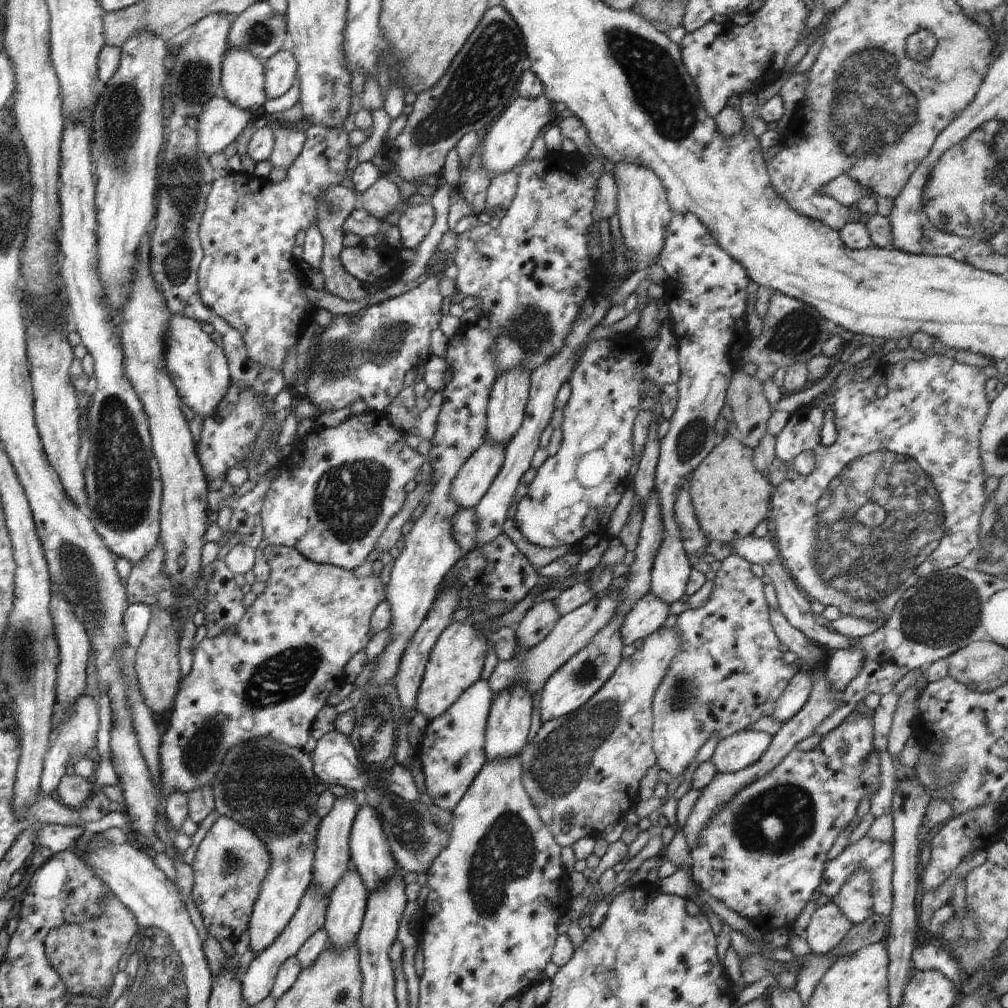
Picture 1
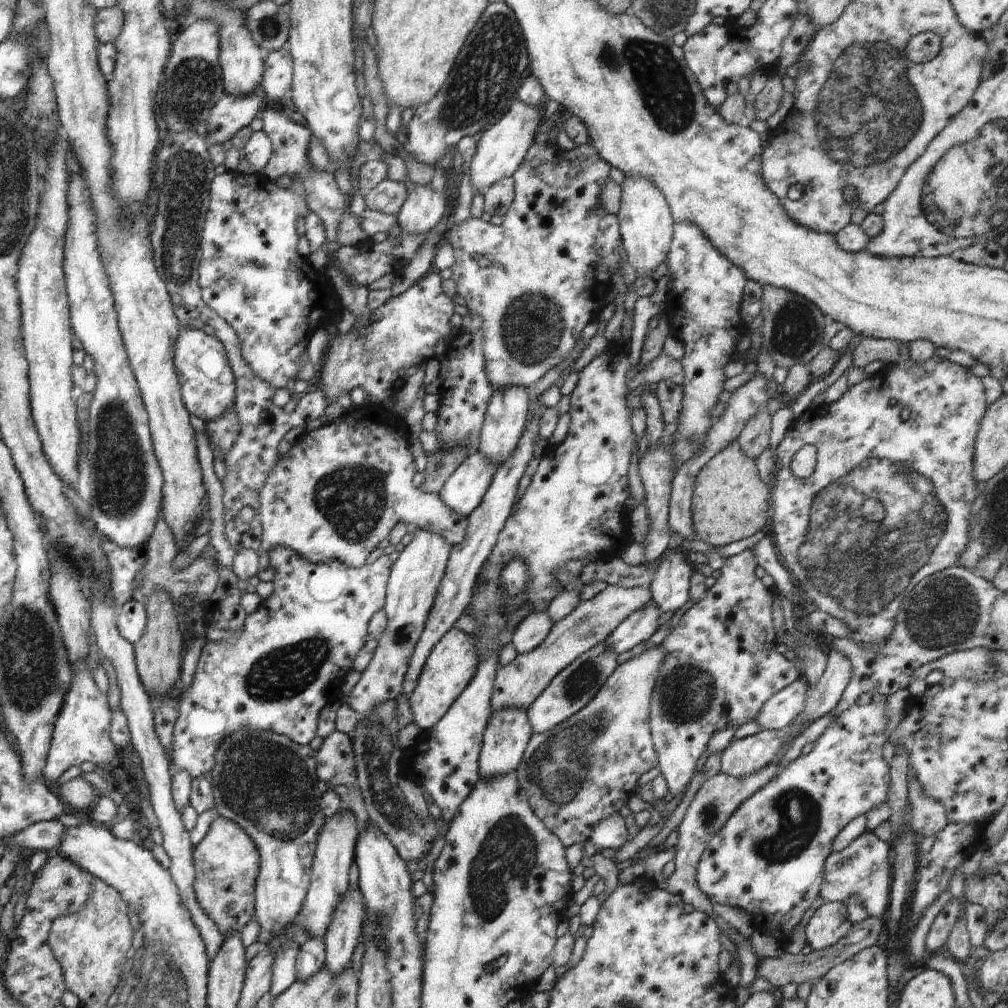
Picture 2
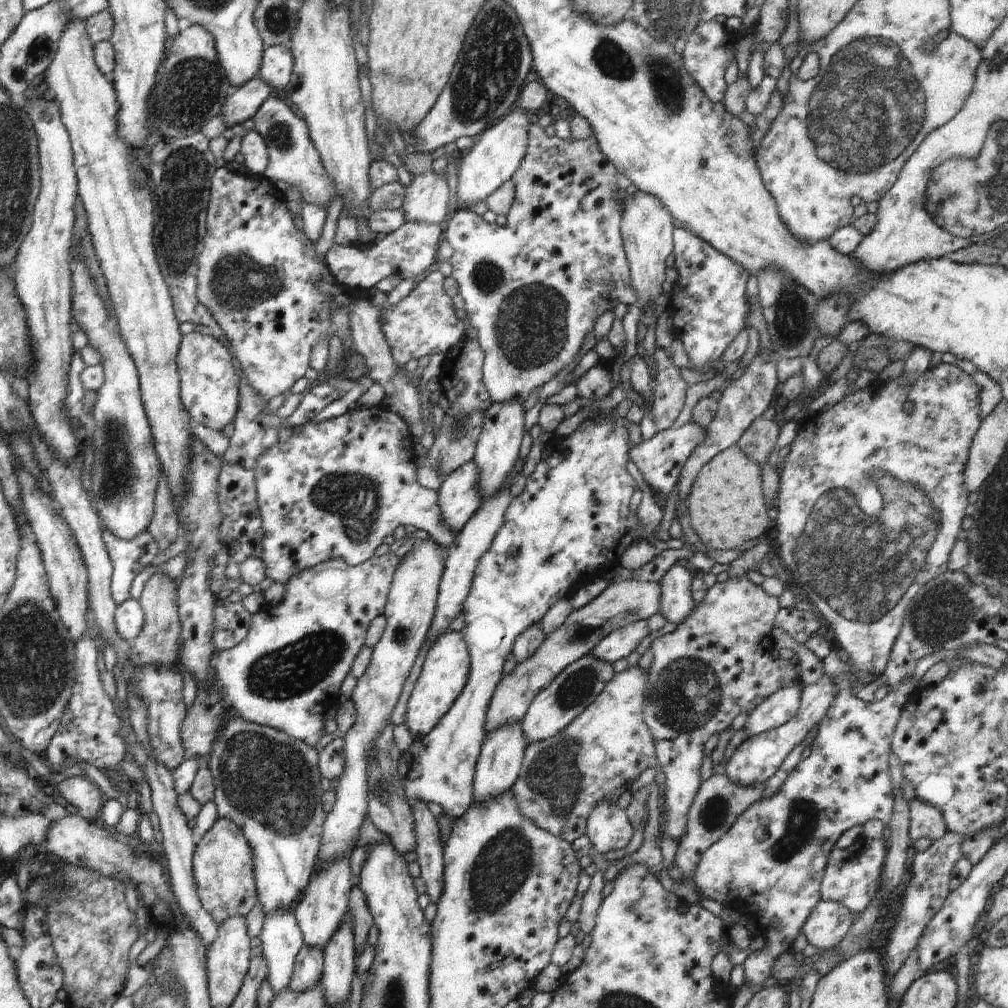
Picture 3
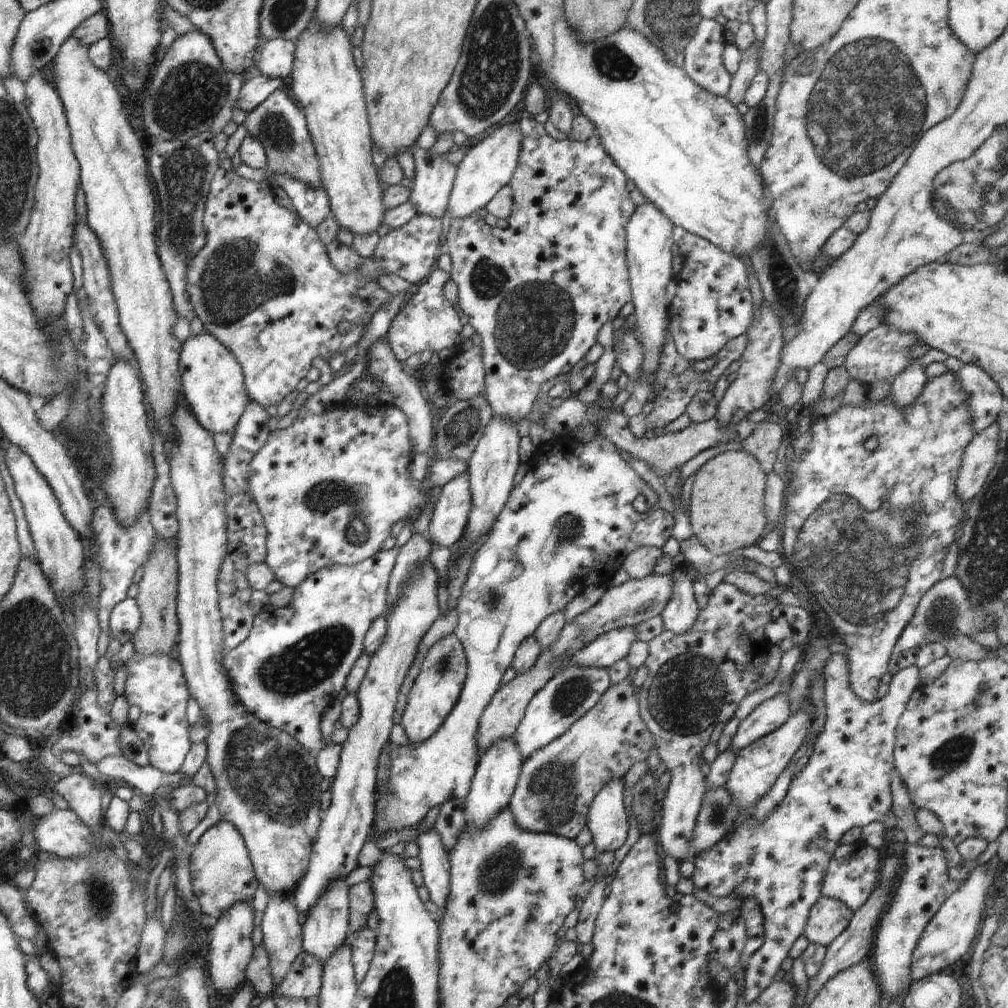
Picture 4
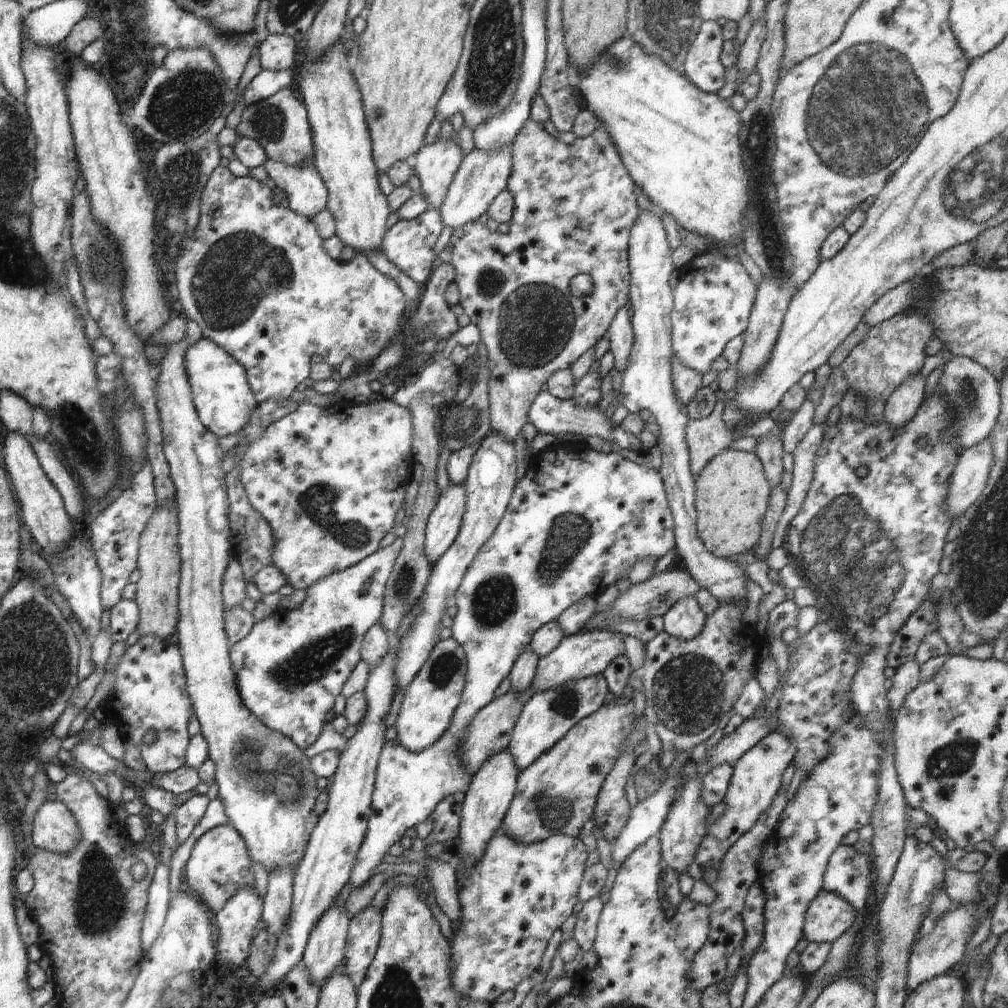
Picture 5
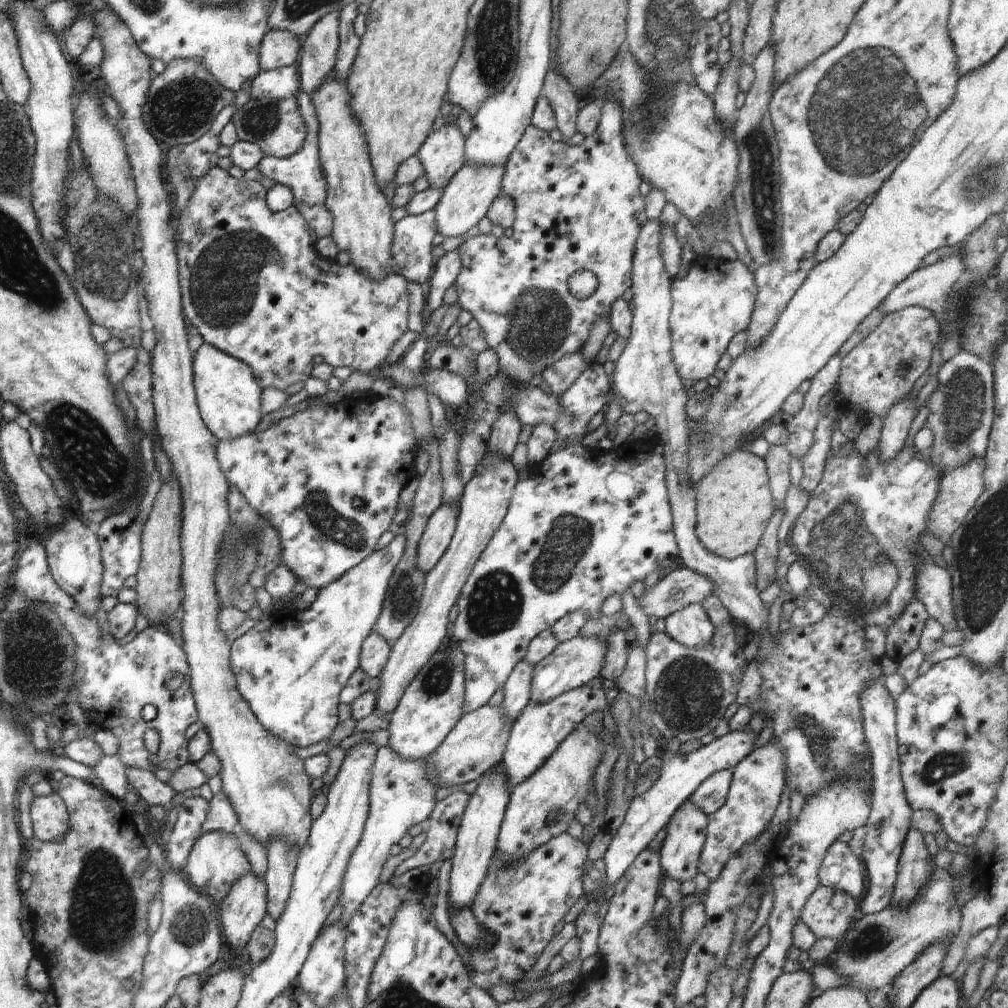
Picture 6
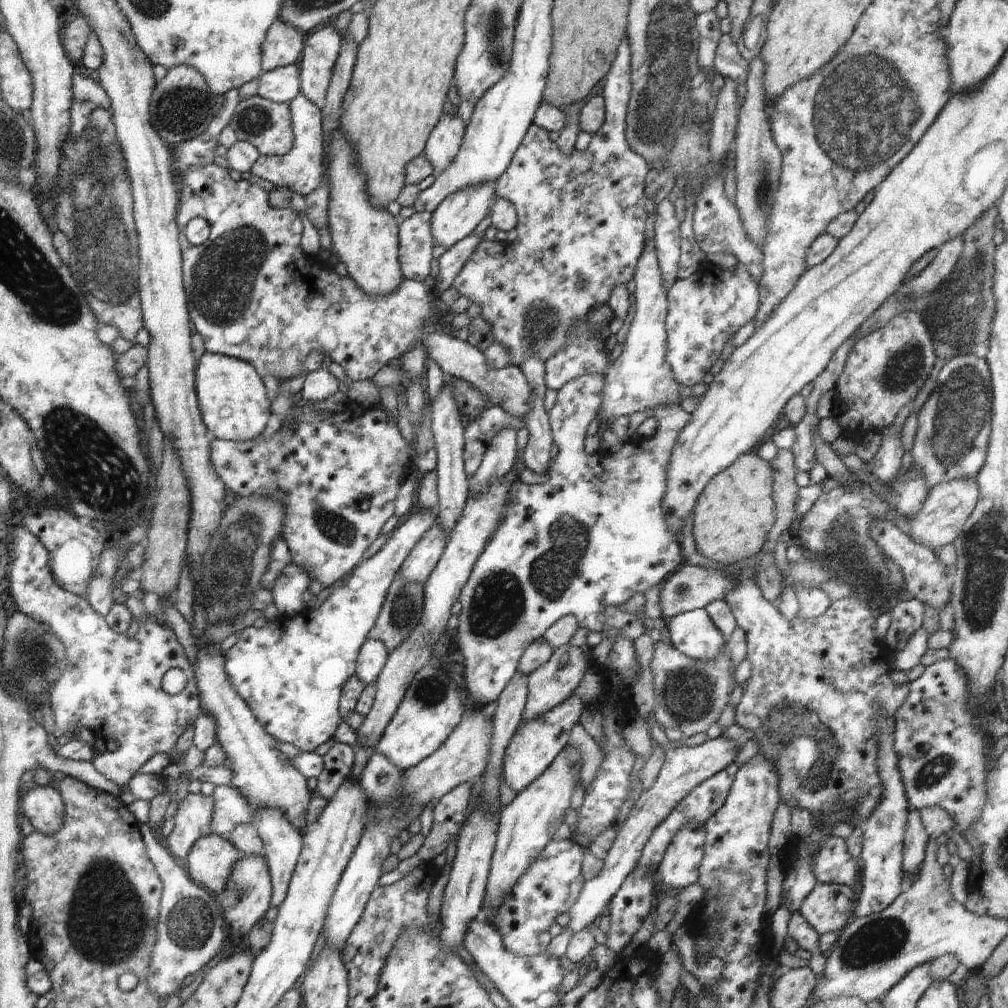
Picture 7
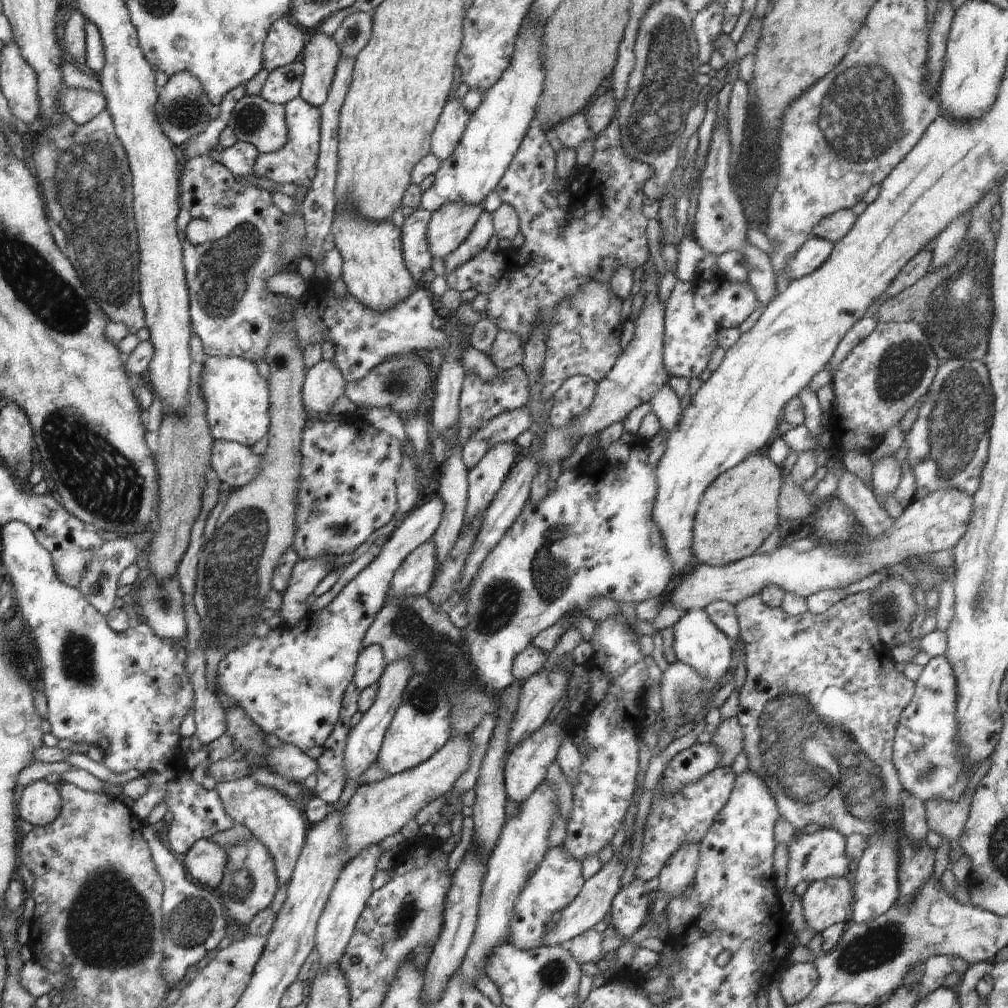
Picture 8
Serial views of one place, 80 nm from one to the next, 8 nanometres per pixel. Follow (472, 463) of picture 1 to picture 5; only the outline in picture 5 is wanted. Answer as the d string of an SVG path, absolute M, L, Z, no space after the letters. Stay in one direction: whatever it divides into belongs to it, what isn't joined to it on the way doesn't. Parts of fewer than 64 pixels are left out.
M450 484L440 494L425 528L425 553L431 566L454 544L466 510L464 484Z

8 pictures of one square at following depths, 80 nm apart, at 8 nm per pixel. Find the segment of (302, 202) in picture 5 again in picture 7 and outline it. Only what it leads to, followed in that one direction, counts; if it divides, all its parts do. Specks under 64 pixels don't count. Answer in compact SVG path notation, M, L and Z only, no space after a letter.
M302 93L293 98L289 105L293 122L294 146L292 150L284 156L260 156L251 171L264 180L270 180L276 187L289 188L293 194L306 198L321 185L325 176L325 166L323 165L325 138L322 128L322 113L321 108L311 103Z

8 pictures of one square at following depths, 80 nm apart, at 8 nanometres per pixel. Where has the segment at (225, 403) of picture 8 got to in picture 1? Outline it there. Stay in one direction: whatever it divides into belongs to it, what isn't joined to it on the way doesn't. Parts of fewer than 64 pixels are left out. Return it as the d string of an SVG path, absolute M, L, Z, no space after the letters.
M172 315L165 326L163 356L167 373L177 388L179 397L186 406L203 419L214 412L226 394L231 380L226 355L208 335L199 322L184 315Z

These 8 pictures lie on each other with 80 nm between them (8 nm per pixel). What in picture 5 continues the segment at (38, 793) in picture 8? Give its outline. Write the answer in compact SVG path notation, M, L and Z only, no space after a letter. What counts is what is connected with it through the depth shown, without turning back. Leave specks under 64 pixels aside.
M60 800L46 801L34 816L33 849L70 852L81 841L75 816Z

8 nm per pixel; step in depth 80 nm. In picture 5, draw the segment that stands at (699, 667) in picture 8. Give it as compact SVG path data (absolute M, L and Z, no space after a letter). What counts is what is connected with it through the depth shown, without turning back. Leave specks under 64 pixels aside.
M694 597L681 598L663 616L664 631L673 637L688 640L695 637L704 626L705 614Z

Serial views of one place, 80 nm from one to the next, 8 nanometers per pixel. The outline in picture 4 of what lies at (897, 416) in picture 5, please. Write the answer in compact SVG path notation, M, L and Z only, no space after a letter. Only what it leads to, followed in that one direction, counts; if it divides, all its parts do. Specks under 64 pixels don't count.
M912 362L897 374L891 385L890 393L891 399L897 407L904 408L916 400L929 379L924 370L925 367L918 362Z

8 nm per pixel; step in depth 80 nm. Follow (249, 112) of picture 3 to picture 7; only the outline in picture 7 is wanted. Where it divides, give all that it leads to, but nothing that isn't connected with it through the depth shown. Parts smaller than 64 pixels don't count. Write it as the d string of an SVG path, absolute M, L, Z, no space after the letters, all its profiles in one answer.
M298 63L263 72L258 78L257 95L275 103L289 103L301 93Z

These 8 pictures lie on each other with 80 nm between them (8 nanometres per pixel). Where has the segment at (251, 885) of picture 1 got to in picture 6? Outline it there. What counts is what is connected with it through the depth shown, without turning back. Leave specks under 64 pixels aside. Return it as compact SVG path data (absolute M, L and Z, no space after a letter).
M210 831L200 835L190 849L185 868L188 880L216 904L222 902L239 877L251 870L246 855L240 849L238 837L226 831Z

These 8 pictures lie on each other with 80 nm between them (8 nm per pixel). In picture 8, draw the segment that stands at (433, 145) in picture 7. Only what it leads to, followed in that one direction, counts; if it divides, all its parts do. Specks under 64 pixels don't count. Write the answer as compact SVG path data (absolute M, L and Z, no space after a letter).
M454 97L443 106L442 114L438 117L438 122L431 136L430 153L437 156L438 160L445 161L450 158L461 141L470 115L458 98Z

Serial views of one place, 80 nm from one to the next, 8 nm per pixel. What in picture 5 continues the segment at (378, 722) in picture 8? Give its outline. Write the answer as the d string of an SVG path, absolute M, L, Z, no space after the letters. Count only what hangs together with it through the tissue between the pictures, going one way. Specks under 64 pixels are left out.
M496 431L489 432L479 444L479 447L475 450L474 456L472 457L468 474L464 482L466 491L466 510L463 514L462 524L460 527L460 532L454 541L454 544L437 560L436 564L431 567L432 572L430 573L424 596L422 596L423 601L421 602L422 611L418 615L417 620L410 629L410 632L402 639L400 646L397 650L397 661L395 664L395 677L397 678L397 690L395 694L399 692L400 689L405 689L412 679L418 674L420 668L430 651L434 648L434 645L440 640L439 628L441 625L448 623L446 616L446 606L453 603L452 598L455 592L458 590L462 579L465 576L465 572L469 568L469 564L472 559L476 556L476 553L484 546L484 543L489 540L489 538L494 534L500 519L503 517L504 511L507 509L508 503L512 498L512 493L514 487L517 483L516 478L516 448L514 447L514 442L510 439L505 439L501 434Z

